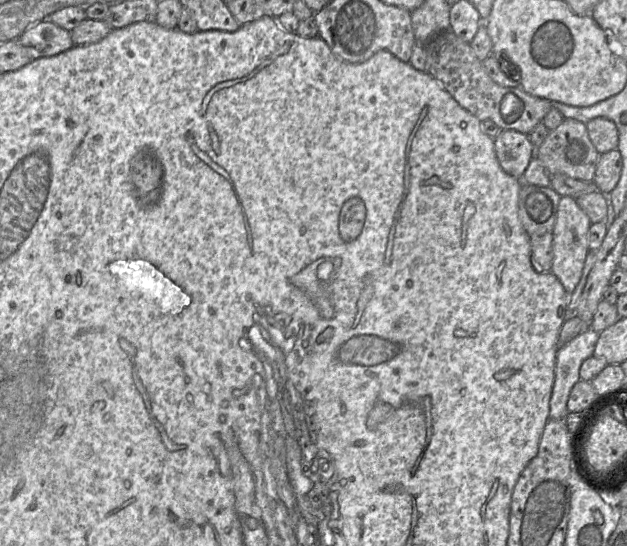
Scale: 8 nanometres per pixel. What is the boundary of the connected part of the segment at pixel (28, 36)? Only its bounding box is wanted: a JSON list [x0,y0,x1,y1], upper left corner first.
[17,20,74,61]

